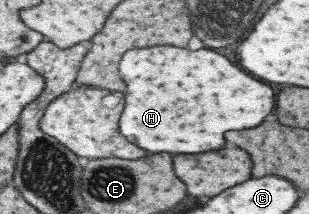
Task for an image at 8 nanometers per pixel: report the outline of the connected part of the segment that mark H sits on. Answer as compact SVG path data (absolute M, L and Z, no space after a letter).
M174 46L132 48L124 52L118 64L124 80L124 110L118 122L120 134L148 152L174 152L174 154L198 154L206 150L218 150L224 146L226 130L254 128L264 120L274 106L274 94L270 86L260 84L240 72L224 56L212 50L186 50Z

